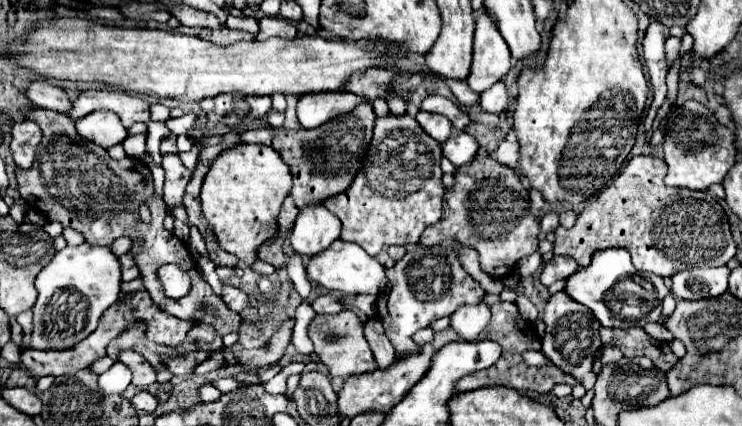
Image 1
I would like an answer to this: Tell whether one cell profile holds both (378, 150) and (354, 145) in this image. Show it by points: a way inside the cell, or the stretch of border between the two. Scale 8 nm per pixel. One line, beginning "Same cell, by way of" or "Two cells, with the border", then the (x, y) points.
Two cells, with the border (336, 197), (349, 189), (357, 173), (363, 169), (365, 155), (368, 154), (369, 145), (371, 145), (373, 140), (376, 118)

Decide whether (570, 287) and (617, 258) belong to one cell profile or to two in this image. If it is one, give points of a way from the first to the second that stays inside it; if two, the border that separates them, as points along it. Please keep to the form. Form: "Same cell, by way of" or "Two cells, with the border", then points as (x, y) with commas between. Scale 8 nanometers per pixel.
Same cell, by way of (592, 275)

